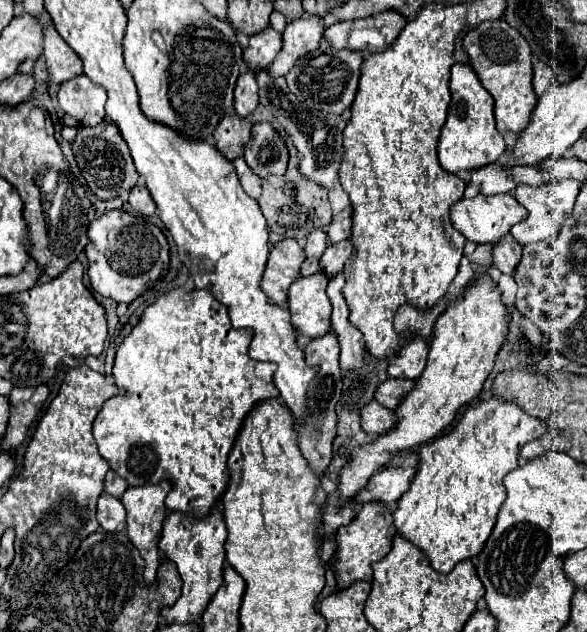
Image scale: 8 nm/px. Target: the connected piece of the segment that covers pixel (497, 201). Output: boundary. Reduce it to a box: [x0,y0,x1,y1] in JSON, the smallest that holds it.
[450,194,526,244]

